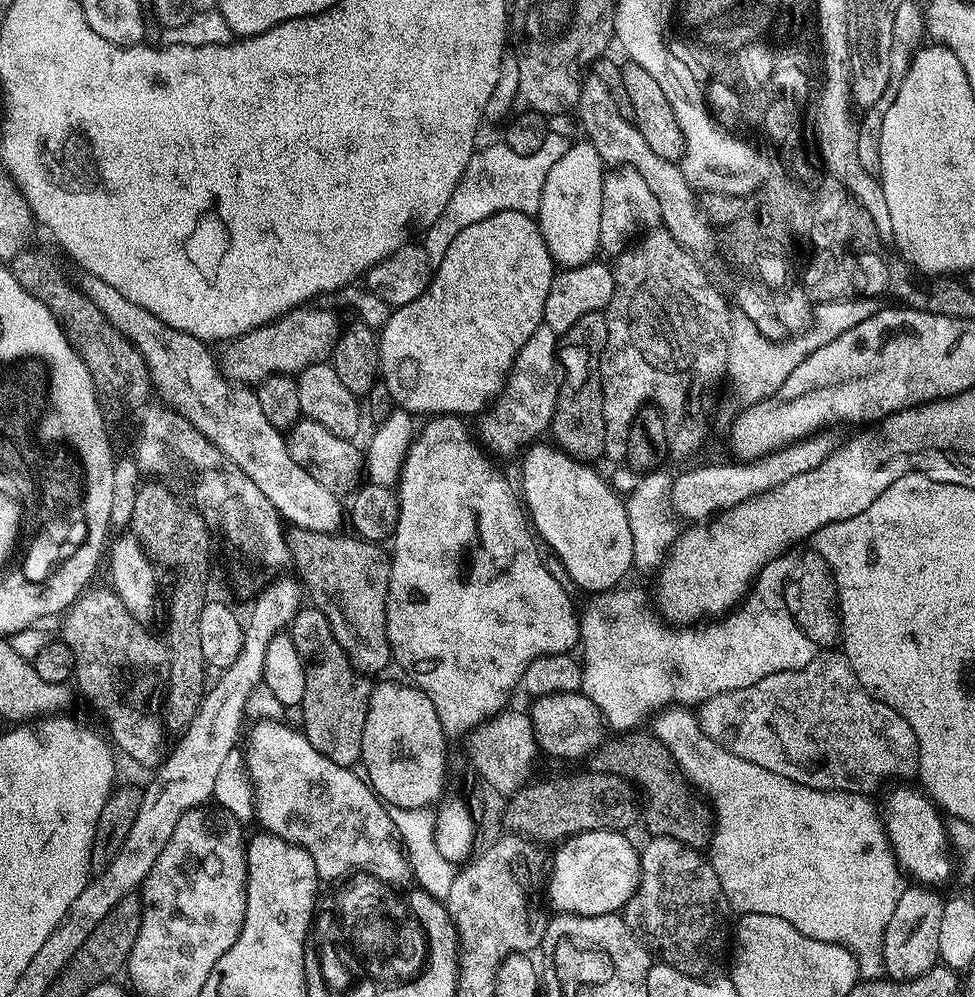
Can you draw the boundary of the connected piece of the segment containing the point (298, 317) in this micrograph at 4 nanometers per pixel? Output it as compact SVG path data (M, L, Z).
M301 306L293 312L287 312L278 320L271 320L266 326L250 330L246 334L236 337L227 345L224 353L219 353L218 363L221 372L229 382L243 384L245 386L258 386L263 380L271 376L295 377L302 370L306 370L315 364L323 364L332 355L332 347L342 331L342 323L332 312L324 308L312 308L316 306Z

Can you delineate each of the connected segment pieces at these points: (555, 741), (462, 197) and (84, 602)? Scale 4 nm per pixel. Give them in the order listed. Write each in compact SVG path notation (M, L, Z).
M583 691L538 696L531 703L532 725L541 753L549 752L560 760L580 760L583 756L590 755L603 742L606 724L600 708L590 702Z
M503 142L483 148L472 153L458 186L454 186L454 194L450 194L450 202L446 202L446 210L442 210L442 214L438 214L436 221L423 233L424 249L434 262L446 258L450 242L454 242L454 238L458 238L466 226L474 226L474 222L482 222L482 218L490 218L490 214L506 210L535 217L540 209L540 195L546 182L548 164L540 161L539 155L514 154L514 150L510 150L510 146Z
M92 586L79 596L72 607L68 609L64 620L64 632L62 638L70 650L74 650L74 666L76 675L74 677L85 697L87 696L115 696L120 702L126 700L158 700L165 699L165 691L168 687L168 648L165 641L158 635L151 636L145 625L139 624L122 606L111 587L96 588Z

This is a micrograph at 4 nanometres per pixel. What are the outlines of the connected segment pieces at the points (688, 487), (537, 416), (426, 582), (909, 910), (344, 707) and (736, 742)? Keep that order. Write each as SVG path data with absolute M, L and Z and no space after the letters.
M817 434L807 440L800 440L786 448L780 448L761 460L751 462L731 462L732 464L704 464L701 468L692 468L680 477L671 481L670 508L677 512L684 522L704 522L724 511L733 508L738 502L752 498L766 490L780 486L794 478L794 474L812 470L830 455L833 441L827 440L827 435Z
M541 324L538 330L534 330L530 342L526 342L526 346L518 350L500 392L479 413L480 421L476 428L474 424L479 443L493 457L512 456L515 452L520 454L529 446L535 445L543 437L540 435L543 432L545 435L552 427L552 415L556 409L561 379L562 372L558 367L558 334L550 330L550 326Z
M433 416L428 424L419 429L416 439L412 441L402 466L398 495L400 498L400 513L394 539L391 541L390 582L388 583L388 605L386 606L386 630L388 641L392 647L393 661L401 664L409 672L411 683L423 690L434 702L434 710L438 710L438 722L442 722L444 734L449 738L455 736L467 737L473 729L480 724L497 716L499 712L509 707L508 699L511 698L511 688L520 688L522 674L526 674L526 666L534 662L534 658L542 658L550 654L568 654L580 642L580 617L578 608L572 605L566 589L560 585L560 580L544 565L540 557L541 545L534 535L530 517L518 495L517 489L491 464L489 453L474 439L473 433L464 425L465 421L459 416Z
M932 886L905 887L902 898L898 898L898 906L894 906L894 915L890 918L890 926L884 935L884 971L893 980L913 980L915 976L926 974L929 968L937 967L940 959L938 950L938 930L942 927L942 910L945 897L939 896Z
M302 606L294 614L290 625L290 635L306 670L306 691L302 693L303 734L315 749L326 754L338 766L352 768L360 764L362 754L362 730L366 730L366 714L373 685L368 684L369 677L357 672L356 667L346 658L342 646L338 646L338 638L334 638L334 630L330 630L330 622L322 610L314 606Z
M840 650L821 651L806 666L802 666L793 672L770 674L766 678L762 678L762 682L754 682L754 686L746 686L738 690L714 694L704 704L699 705L698 719L703 732L714 742L718 742L726 750L730 750L730 754L738 754L738 758L746 758L746 762L754 762L754 766L762 766L766 770L774 770L774 774L782 774L782 778L790 778L802 786L821 788L827 792L843 790L846 792L872 794L872 791L879 784L884 784L887 780L900 780L896 782L911 781L908 779L911 776L913 779L920 770L920 747L910 722L906 722L906 718L902 718L902 714L898 714L890 706L886 706L886 702L874 698L860 685L854 670L850 666L848 657Z

